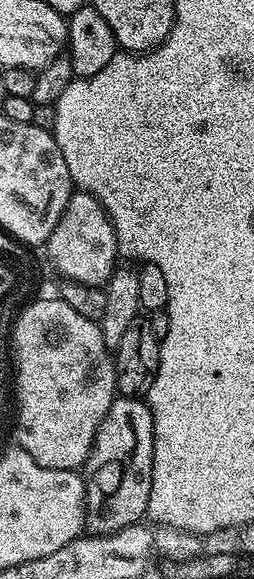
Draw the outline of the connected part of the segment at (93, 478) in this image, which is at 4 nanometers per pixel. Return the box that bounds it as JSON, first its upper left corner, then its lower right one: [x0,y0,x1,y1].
[84,397,154,535]

